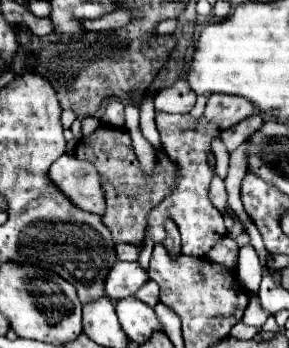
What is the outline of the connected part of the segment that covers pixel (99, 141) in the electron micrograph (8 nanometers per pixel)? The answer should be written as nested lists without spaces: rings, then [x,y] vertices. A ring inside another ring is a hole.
[[[106,124],[98,126],[96,132],[90,138],[82,138],[80,146],[76,148],[74,154],[80,160],[92,162],[100,174],[102,186],[106,190],[106,206],[108,206],[106,216],[104,216],[104,224],[112,232],[114,242],[116,244],[126,242],[126,244],[132,244],[132,246],[142,246],[148,212],[158,202],[162,202],[162,198],[166,198],[170,194],[170,190],[174,188],[174,180],[176,180],[174,162],[170,162],[162,152],[160,158],[156,160],[154,174],[144,176],[142,170],[140,170],[140,164],[138,164],[138,160],[134,156],[134,148],[132,148],[132,140],[130,140],[128,130],[126,128],[120,130],[120,128],[106,126]],[[108,144],[116,144],[112,148],[116,152],[116,162],[114,156],[108,156],[108,150],[106,150]]]

